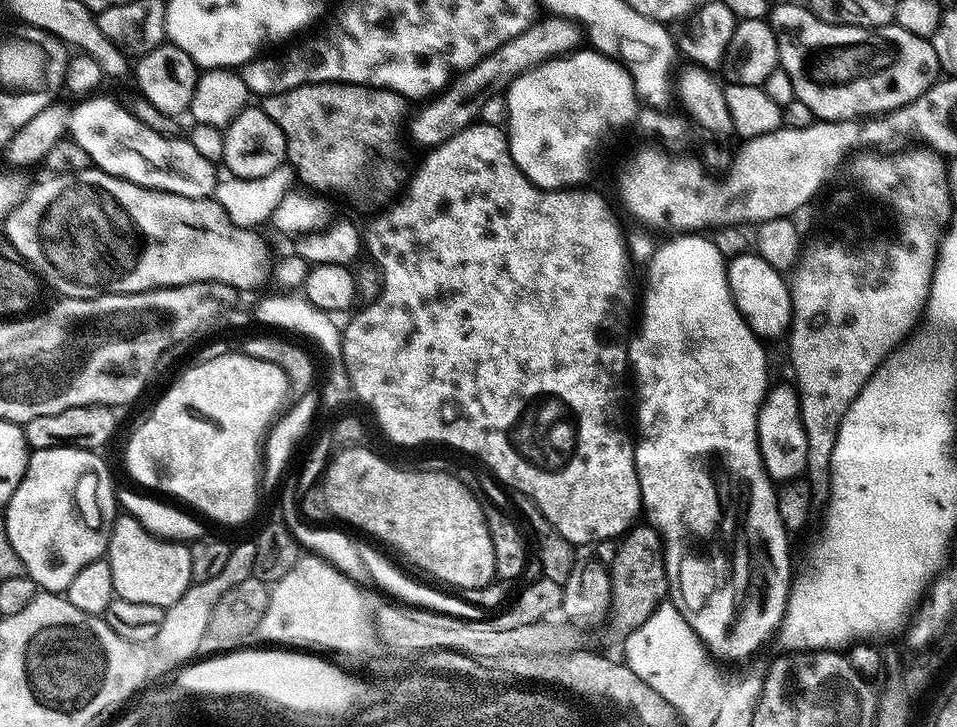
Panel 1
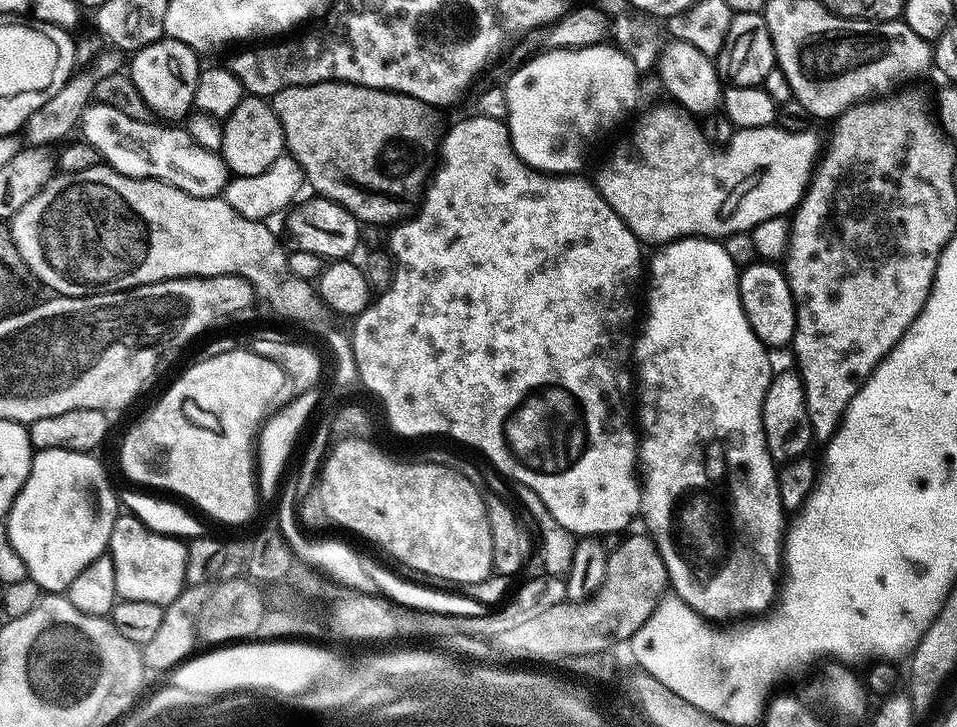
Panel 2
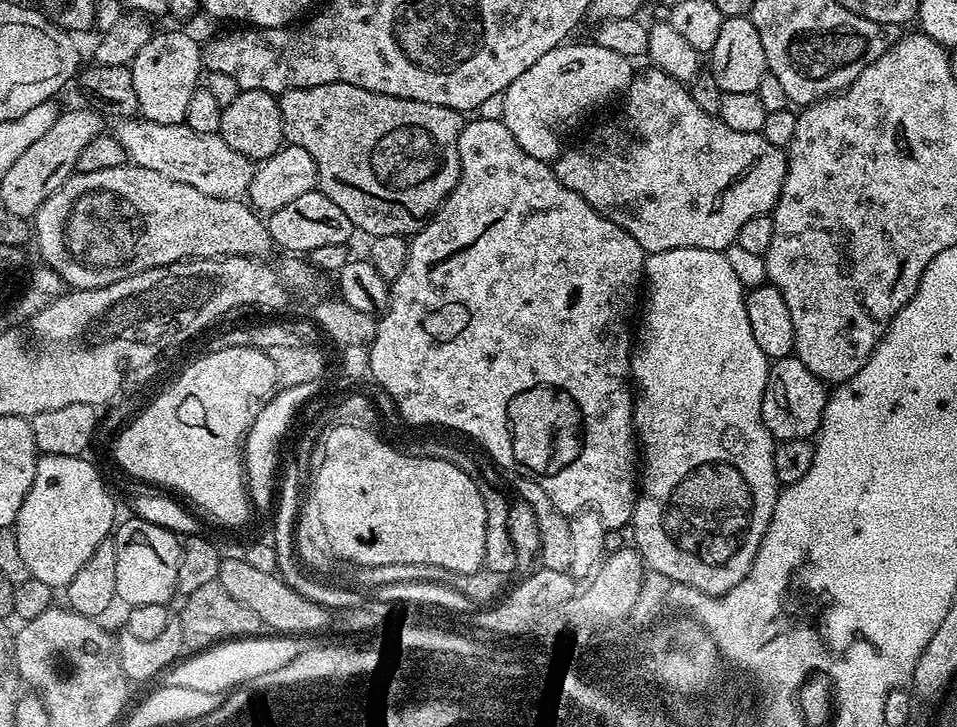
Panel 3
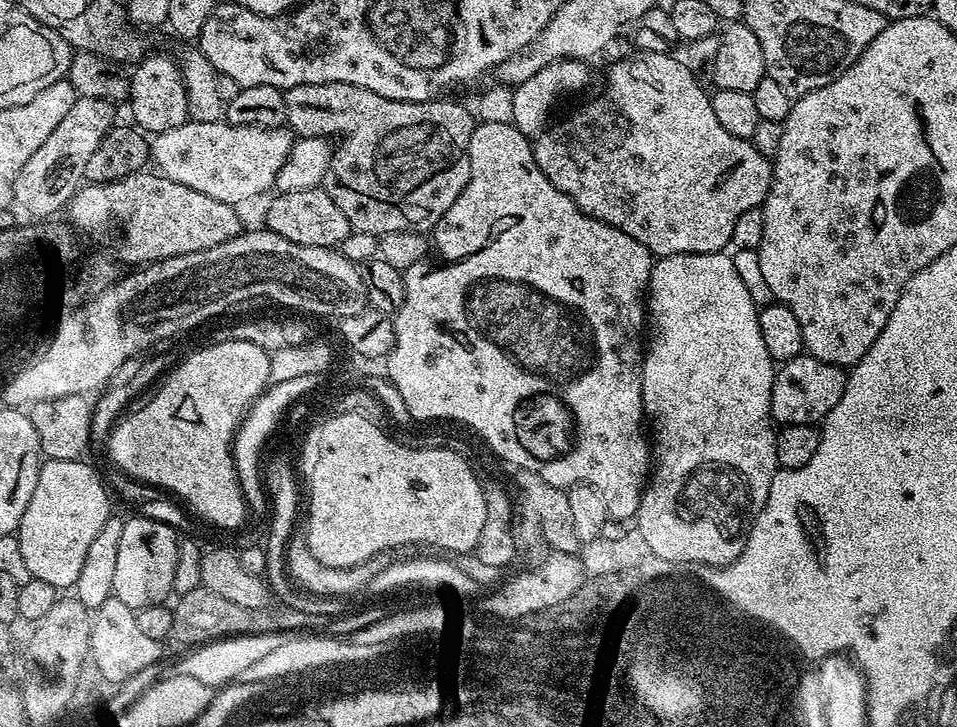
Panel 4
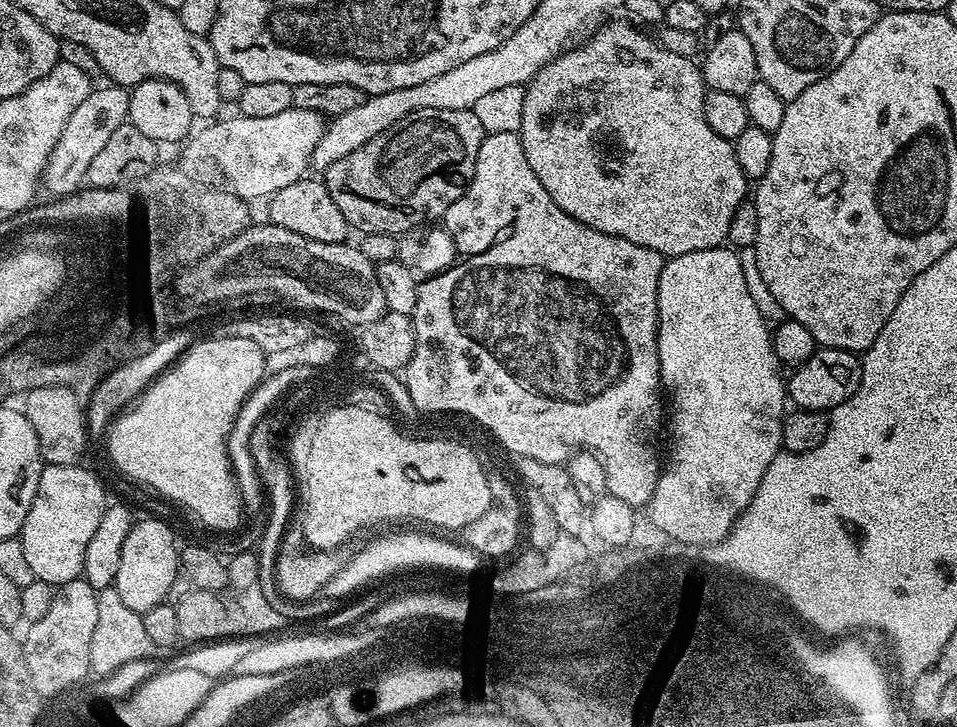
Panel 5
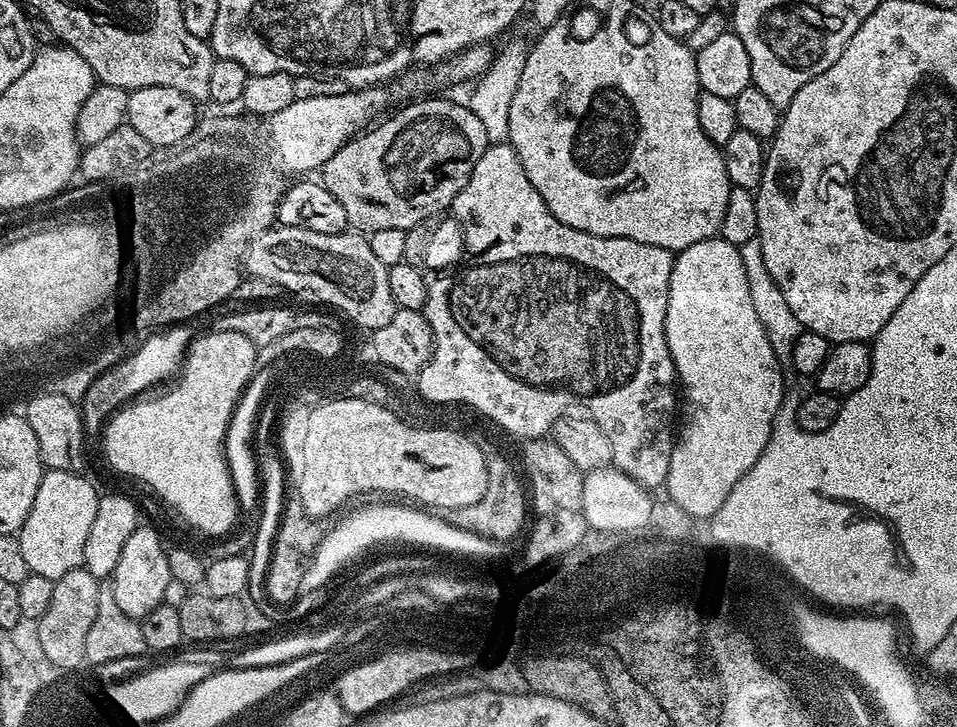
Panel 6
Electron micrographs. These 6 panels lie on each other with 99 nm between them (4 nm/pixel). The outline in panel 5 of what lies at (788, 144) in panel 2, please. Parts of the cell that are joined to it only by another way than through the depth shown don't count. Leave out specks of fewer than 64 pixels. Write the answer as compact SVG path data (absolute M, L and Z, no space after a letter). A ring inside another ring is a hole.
M612 20L609 24L602 25L585 44L561 51L533 80L528 81L522 102L522 126L518 133L522 150L526 154L526 162L530 162L530 170L538 174L538 182L546 186L546 194L554 198L558 207L566 210L570 218L594 230L602 230L602 234L626 238L638 246L658 250L658 254L666 258L721 247L728 239L730 218L734 218L734 210L738 210L738 206L745 203L747 196L744 195L747 192L749 195L750 181L742 174L738 158L734 158L732 141L714 134L714 130L710 130L710 122L706 122L706 85L697 61L670 54L670 50L660 45L659 39L652 37L651 40L646 33L639 32L640 28L635 23L629 23L624 20Z

